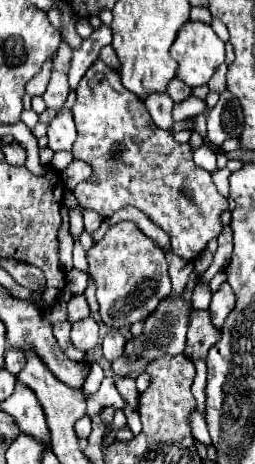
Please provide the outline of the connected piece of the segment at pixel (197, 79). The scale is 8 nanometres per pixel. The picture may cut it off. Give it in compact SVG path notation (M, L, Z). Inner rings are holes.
M187 21L171 47L177 61L177 79L189 87L207 85L219 65L225 61L225 43L215 35L211 25Z

